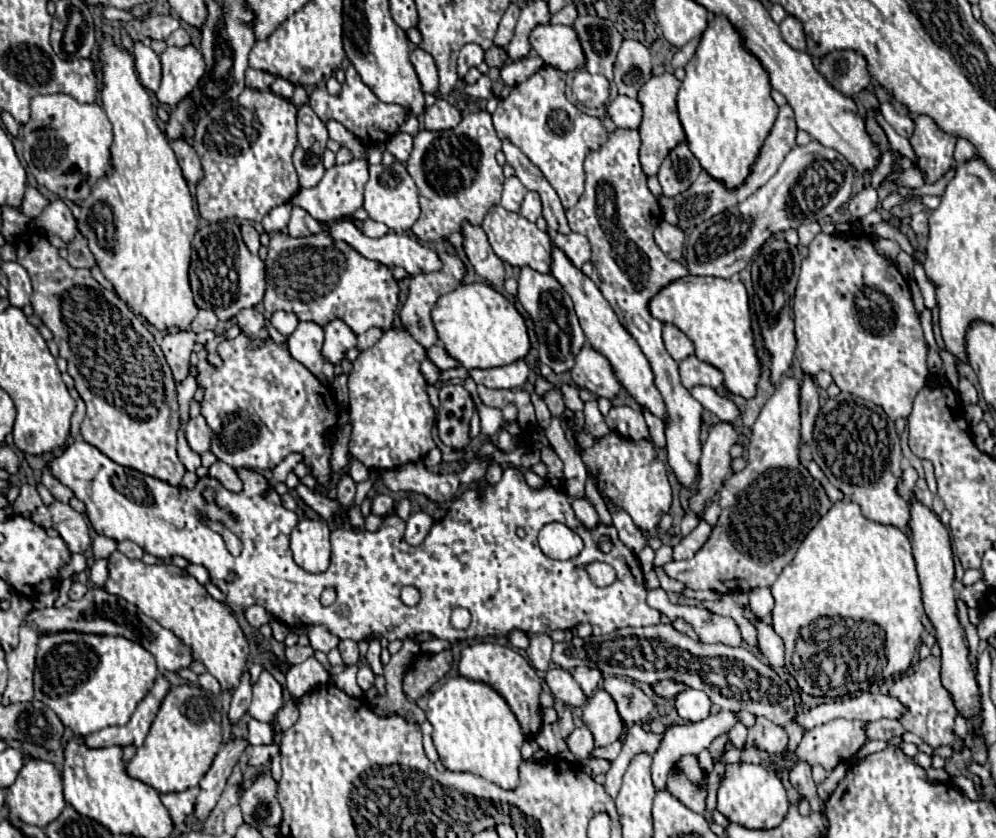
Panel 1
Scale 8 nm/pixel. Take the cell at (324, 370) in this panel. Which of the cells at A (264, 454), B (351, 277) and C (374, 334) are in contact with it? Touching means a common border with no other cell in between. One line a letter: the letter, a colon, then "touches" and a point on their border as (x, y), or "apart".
A: touches (305, 366)
B: touches (312, 322)
C: apart

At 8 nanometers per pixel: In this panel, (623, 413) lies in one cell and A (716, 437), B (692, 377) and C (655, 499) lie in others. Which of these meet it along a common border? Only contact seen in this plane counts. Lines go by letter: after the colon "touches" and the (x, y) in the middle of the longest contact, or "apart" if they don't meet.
A: apart
B: apart
C: touches (628, 437)

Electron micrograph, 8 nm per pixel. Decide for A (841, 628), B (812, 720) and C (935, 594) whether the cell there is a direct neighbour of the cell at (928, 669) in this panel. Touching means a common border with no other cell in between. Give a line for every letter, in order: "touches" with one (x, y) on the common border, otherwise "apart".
A: touches (904, 673)
B: touches (898, 702)
C: touches (945, 686)

